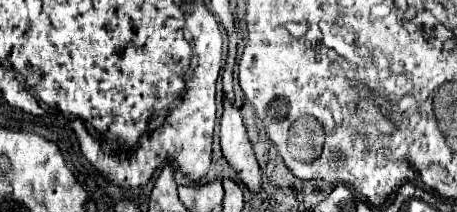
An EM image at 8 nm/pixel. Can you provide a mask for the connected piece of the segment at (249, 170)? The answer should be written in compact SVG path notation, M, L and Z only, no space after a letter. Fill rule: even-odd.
M224 102L224 112L222 112L222 126L220 126L220 146L222 154L228 160L228 164L236 170L238 178L242 184L256 194L262 184L260 168L254 156L254 150L250 146L250 140L244 130L244 120L238 108L232 104Z

